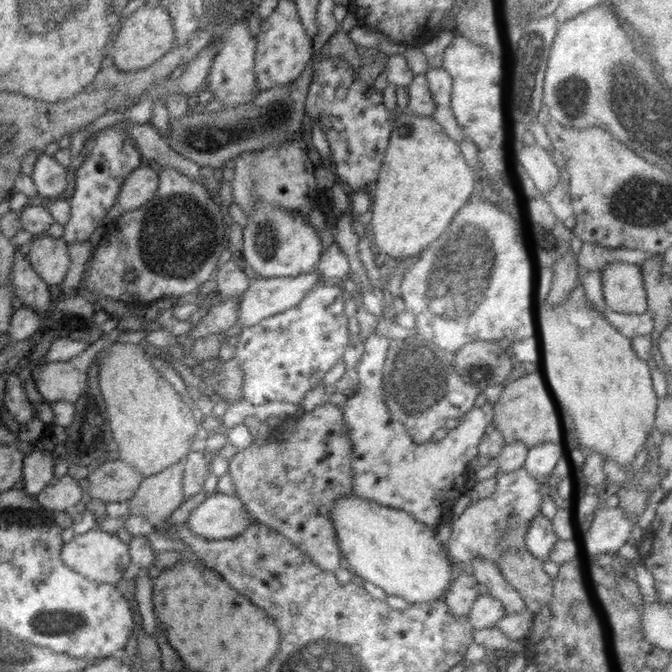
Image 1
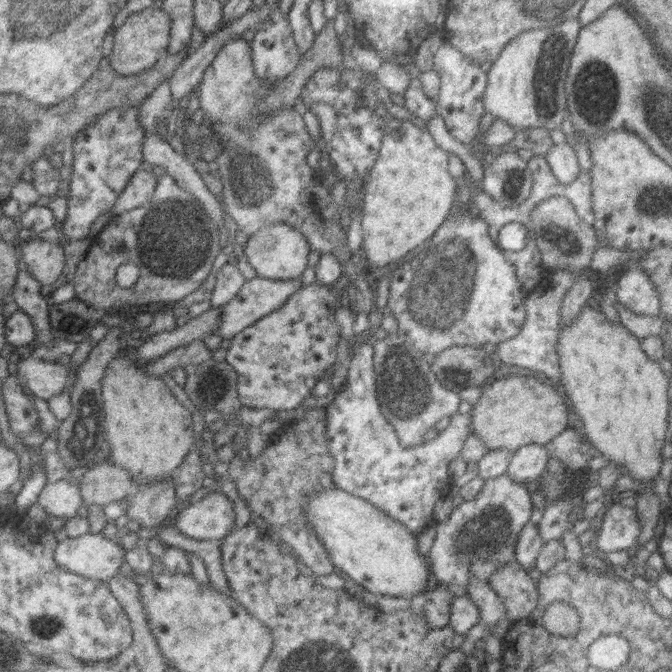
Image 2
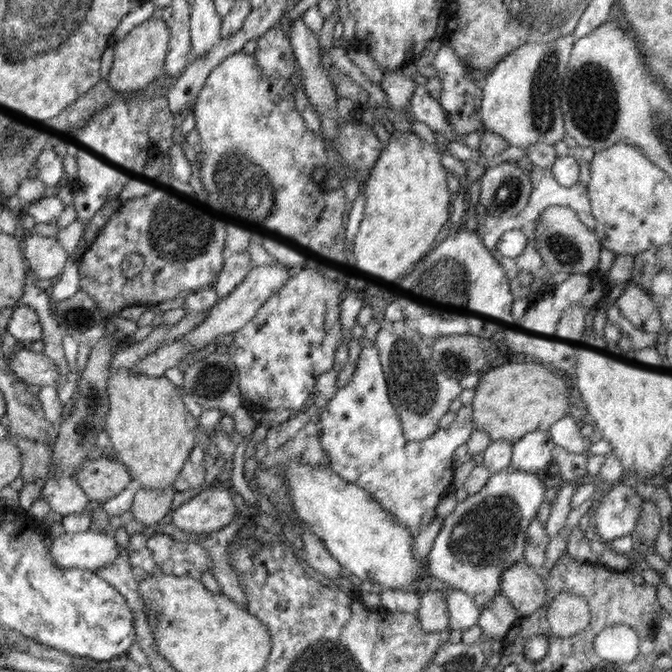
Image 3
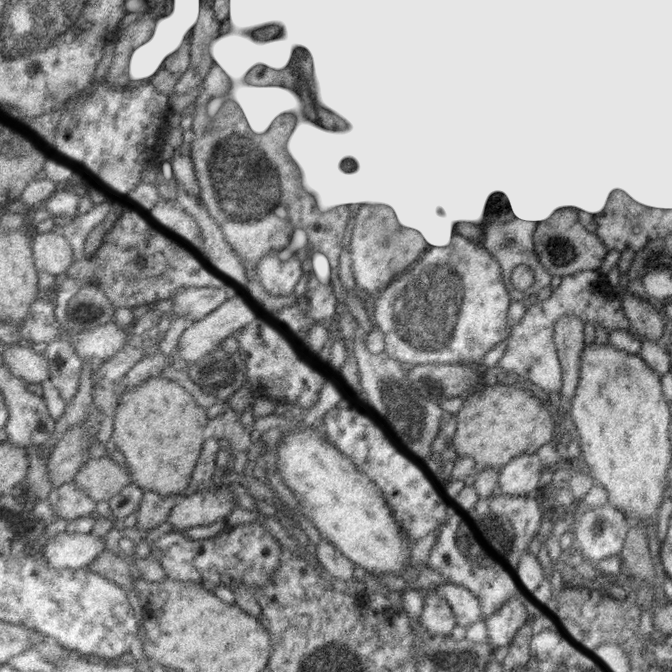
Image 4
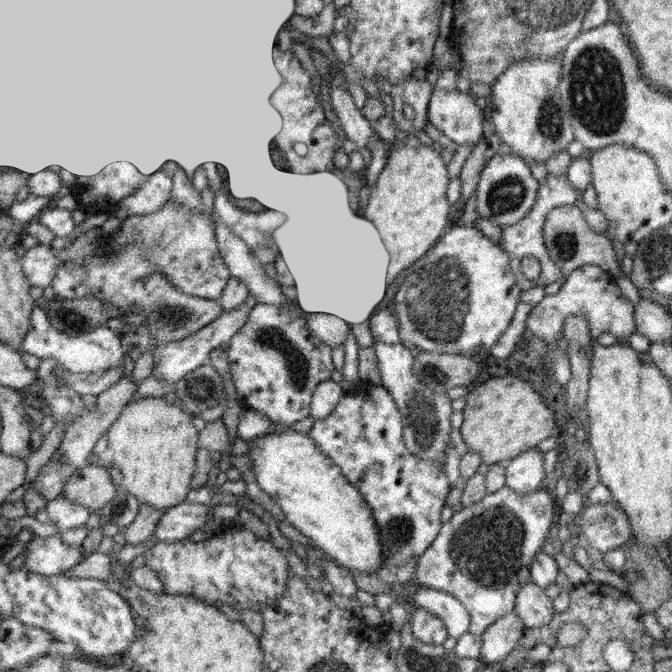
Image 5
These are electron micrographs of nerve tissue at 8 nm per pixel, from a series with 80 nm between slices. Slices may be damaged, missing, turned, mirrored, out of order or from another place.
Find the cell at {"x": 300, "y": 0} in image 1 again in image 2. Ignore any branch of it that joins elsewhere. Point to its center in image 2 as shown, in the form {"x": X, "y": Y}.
{"x": 304, "y": 36}

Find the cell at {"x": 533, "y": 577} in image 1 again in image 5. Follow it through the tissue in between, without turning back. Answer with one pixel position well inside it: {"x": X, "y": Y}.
{"x": 533, "y": 605}

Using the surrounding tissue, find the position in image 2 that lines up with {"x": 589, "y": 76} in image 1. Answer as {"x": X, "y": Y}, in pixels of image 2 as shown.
{"x": 613, "y": 72}

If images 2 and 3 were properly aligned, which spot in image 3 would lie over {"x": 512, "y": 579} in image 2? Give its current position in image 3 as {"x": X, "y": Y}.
{"x": 515, "y": 571}

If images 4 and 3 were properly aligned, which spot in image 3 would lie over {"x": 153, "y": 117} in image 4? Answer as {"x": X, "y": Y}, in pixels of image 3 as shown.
{"x": 157, "y": 121}

